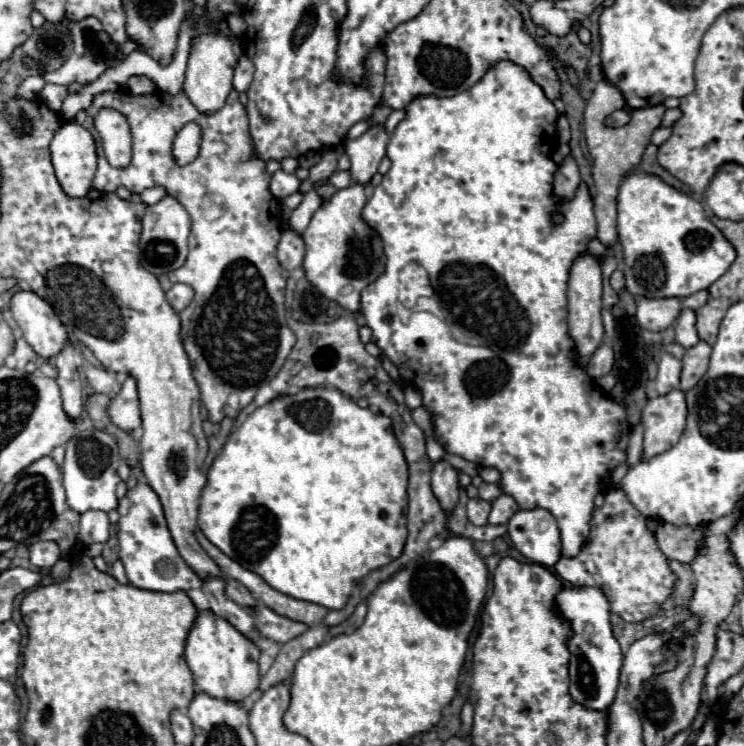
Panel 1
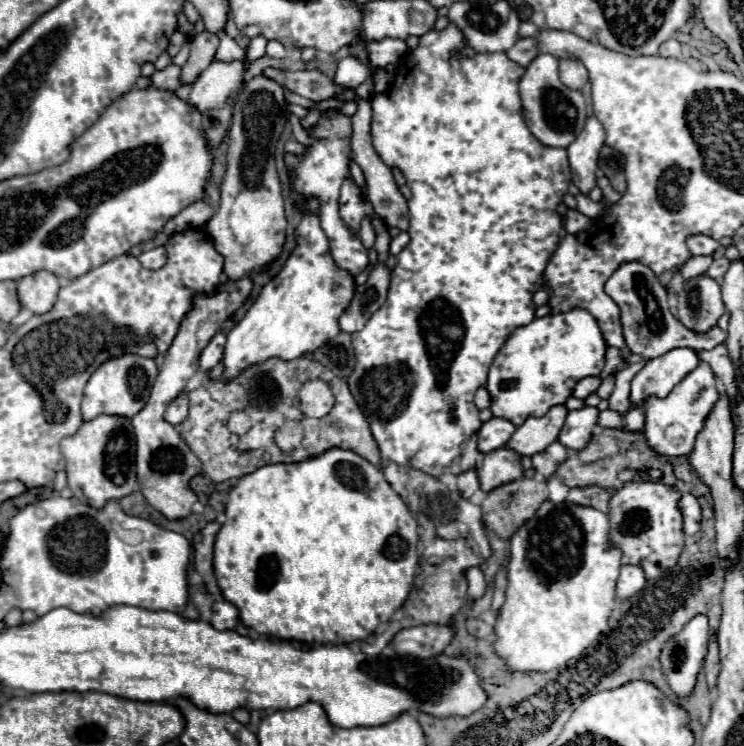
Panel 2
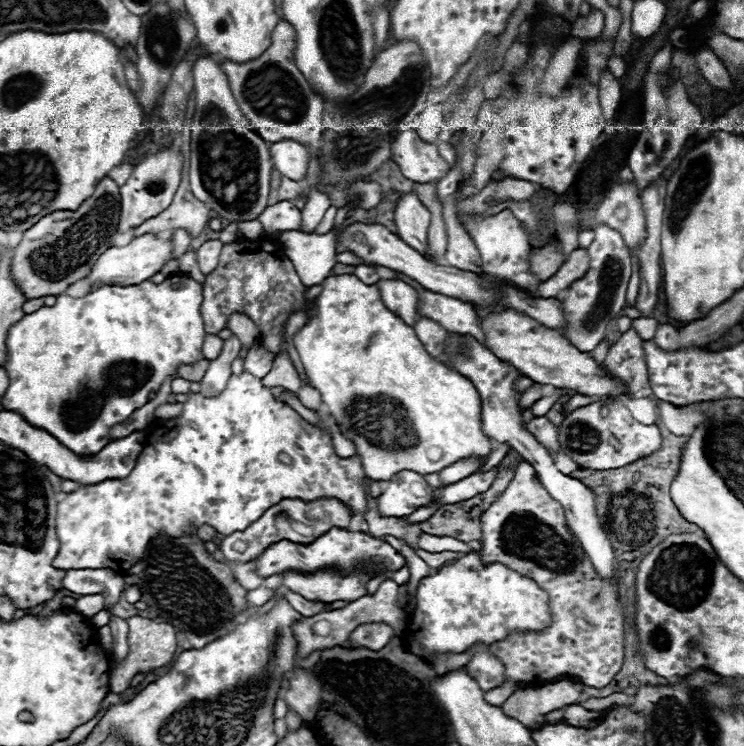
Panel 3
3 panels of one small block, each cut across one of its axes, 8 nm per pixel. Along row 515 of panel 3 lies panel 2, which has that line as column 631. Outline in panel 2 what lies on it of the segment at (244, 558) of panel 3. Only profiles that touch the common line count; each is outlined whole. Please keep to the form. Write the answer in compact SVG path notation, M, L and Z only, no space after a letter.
M636 262L622 264L606 282L606 292L620 306L622 328L626 332L624 340L626 340L630 352L642 354L648 360L658 358L658 356L662 356L674 348L682 348L682 346L688 346L694 350L712 350L712 348L724 344L728 338L728 332L724 332L718 326L712 328L710 332L706 332L704 336L696 336L694 332L688 332L688 328L684 328L670 314L668 292L664 290L664 286L660 286L654 272L650 268L644 268L642 264L636 264Z

